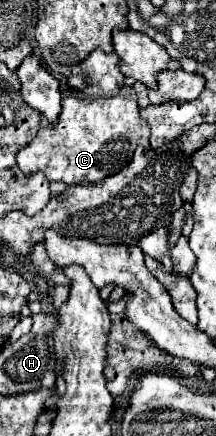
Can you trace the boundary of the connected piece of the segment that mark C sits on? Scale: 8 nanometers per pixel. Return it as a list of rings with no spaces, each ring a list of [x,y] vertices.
[[[122,88],[118,96],[100,100],[78,100],[72,96],[62,98],[62,112],[58,124],[52,126],[46,118],[40,120],[36,138],[18,152],[18,166],[28,174],[44,172],[48,182],[60,180],[64,184],[100,182],[106,176],[120,172],[134,156],[140,142],[150,136],[146,120],[140,116],[136,92]]]

